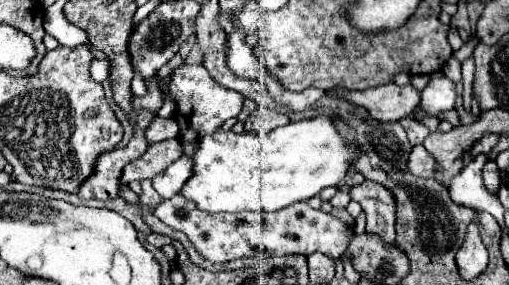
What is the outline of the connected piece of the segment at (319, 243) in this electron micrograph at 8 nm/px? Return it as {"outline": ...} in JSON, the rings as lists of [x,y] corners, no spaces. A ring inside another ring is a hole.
{"outline":[[[176,193],[158,203],[154,207],[154,215],[174,231],[186,233],[194,249],[212,263],[228,263],[242,257],[268,259],[294,253],[312,255],[314,251],[320,251],[330,259],[338,259],[350,245],[350,237],[346,235],[348,227],[332,215],[312,209],[308,203],[294,203],[274,213],[206,213],[200,211],[194,201]]]}

